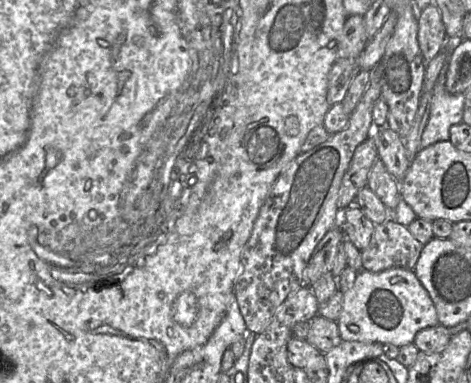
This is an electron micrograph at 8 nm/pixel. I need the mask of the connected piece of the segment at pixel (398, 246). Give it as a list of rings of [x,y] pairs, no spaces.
[[[389,218],[374,229],[370,244],[361,251],[362,267],[370,272],[391,268],[414,270],[425,249],[409,226]]]

